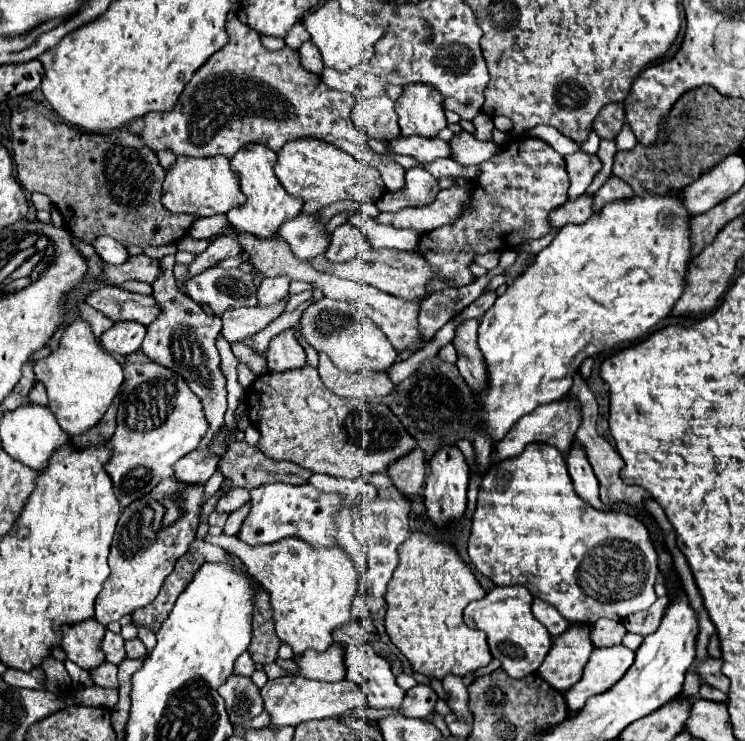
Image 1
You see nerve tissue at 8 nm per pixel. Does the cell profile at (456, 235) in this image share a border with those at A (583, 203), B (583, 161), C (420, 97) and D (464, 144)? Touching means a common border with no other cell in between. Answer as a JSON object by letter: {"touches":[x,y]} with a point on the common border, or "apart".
{"A":{"touches":[551,211]},"B":{"touches":[568,177]},"C":"apart","D":{"touches":[492,156]}}

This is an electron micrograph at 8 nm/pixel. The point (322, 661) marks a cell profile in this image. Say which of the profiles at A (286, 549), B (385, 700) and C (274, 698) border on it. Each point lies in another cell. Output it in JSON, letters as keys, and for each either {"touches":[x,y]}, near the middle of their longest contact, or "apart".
{"A":{"touches":[315,650]},"B":{"touches":[342,657]},"C":{"touches":[319,679]}}

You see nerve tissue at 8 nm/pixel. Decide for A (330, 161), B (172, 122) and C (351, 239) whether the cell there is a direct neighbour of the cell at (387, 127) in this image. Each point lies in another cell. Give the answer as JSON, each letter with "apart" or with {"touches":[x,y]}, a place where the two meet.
{"A":"apart","B":{"touches":[354,122]},"C":"apart"}

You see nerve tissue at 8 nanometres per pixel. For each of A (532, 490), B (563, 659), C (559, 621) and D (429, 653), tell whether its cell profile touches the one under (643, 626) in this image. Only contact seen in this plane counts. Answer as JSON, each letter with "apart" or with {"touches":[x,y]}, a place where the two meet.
{"A":{"touches":[640,610]},"B":"apart","C":"apart","D":"apart"}

